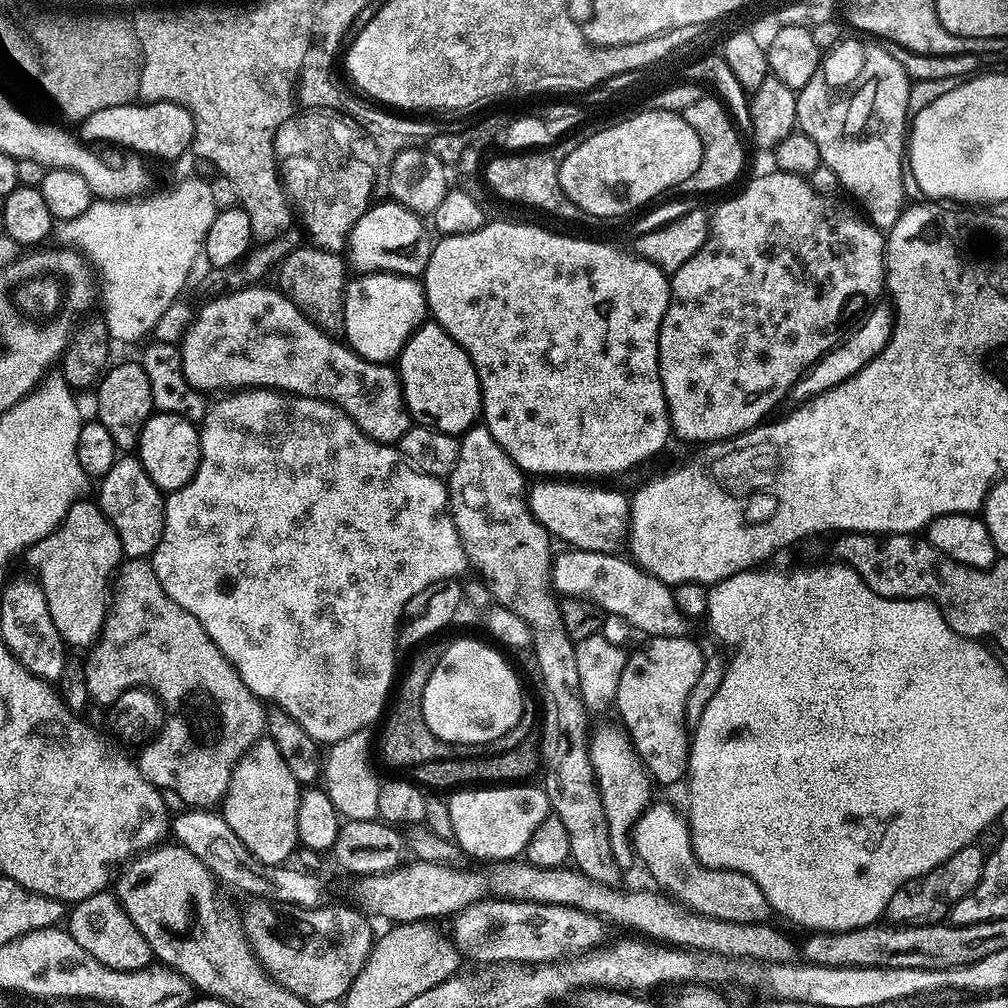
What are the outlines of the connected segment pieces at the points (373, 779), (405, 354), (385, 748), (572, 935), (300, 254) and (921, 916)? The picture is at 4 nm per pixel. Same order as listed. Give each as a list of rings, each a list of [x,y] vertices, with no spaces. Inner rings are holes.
[[[363,728],[331,745],[322,764],[322,787],[344,820],[377,819],[378,790],[382,780],[376,777],[376,768],[372,765],[374,736],[370,733],[368,728]]]
[[[425,322],[412,333],[398,357],[404,405],[417,425],[459,437],[481,419],[478,374],[462,346],[441,324]]]
[[[432,646],[421,647],[415,653],[417,656],[413,658],[408,673],[404,677],[402,677],[403,675],[399,677],[394,699],[391,701],[386,712],[386,719],[383,721],[383,724],[385,723],[384,733],[378,736],[379,755],[381,752],[384,755],[385,762],[393,764],[396,768],[411,770],[418,767],[422,762],[488,756],[488,744],[452,744],[452,752],[448,752],[451,743],[438,738],[438,734],[434,734],[434,730],[430,730],[430,726],[426,726],[426,718],[422,710],[422,698],[426,694],[426,682],[430,682],[430,674],[437,662],[440,661],[441,654],[439,647],[428,647]],[[436,744],[440,744],[440,748],[444,748],[444,752],[436,752]]]
[[[485,898],[466,906],[456,913],[453,923],[457,947],[467,959],[469,956],[484,964],[516,963],[516,966],[564,962],[587,954],[604,944],[609,928],[600,917],[570,906],[503,898]]]
[[[306,244],[304,248],[295,247],[288,256],[284,257],[281,270],[283,278],[288,280],[289,299],[324,332],[341,333],[345,324],[344,297],[348,282],[345,259],[339,253],[324,251]]]
[[[971,844],[958,850],[958,854],[946,858],[942,866],[934,866],[934,870],[906,882],[896,891],[894,898],[890,898],[886,913],[887,923],[892,926],[941,923],[951,913],[952,907],[962,898],[966,898],[966,894],[970,894],[974,886],[978,886],[985,859],[982,850],[976,844]]]

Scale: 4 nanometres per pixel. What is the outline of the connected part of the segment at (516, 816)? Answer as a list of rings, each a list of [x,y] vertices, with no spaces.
[[[531,783],[519,786],[464,786],[447,797],[450,823],[454,826],[452,840],[461,853],[484,862],[514,860],[524,855],[530,834],[550,815],[548,796],[543,787],[531,788]]]

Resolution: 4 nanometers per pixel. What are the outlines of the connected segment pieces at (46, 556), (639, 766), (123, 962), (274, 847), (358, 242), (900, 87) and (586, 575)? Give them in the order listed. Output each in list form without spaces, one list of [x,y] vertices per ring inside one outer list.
[[[85,498],[77,500],[66,518],[44,540],[27,549],[26,556],[40,571],[38,583],[44,589],[50,606],[50,618],[58,626],[58,634],[65,645],[78,644],[87,649],[96,643],[110,603],[110,581],[122,563],[120,539],[104,517],[99,503]]]
[[[604,726],[597,733],[595,731],[591,735],[589,748],[596,785],[599,786],[603,810],[606,813],[611,853],[614,854],[615,864],[620,870],[628,872],[628,869],[636,864],[635,849],[631,844],[631,831],[635,827],[637,818],[649,808],[653,801],[654,782],[648,775],[644,761],[633,746],[632,739],[621,727],[614,726]]]
[[[105,890],[85,900],[75,901],[66,916],[66,930],[72,935],[74,942],[78,942],[78,946],[82,946],[86,954],[94,954],[94,958],[98,958],[102,966],[129,972],[146,968],[153,963],[154,957],[146,938],[142,938],[138,926],[130,922],[126,910],[111,891]]]
[[[266,736],[252,744],[232,771],[227,794],[220,812],[234,834],[256,860],[264,864],[281,865],[295,853],[297,838],[297,808],[301,789],[283,761],[278,748]]]
[[[379,202],[373,203],[370,207],[368,207],[368,209],[364,211],[362,218],[358,218],[358,222],[352,228],[352,233],[348,235],[348,243],[346,245],[347,263],[351,265],[352,268],[353,266],[356,267],[357,269],[355,271],[360,274],[371,274],[373,272],[394,272],[397,276],[411,276],[413,278],[419,277],[421,273],[423,273],[424,267],[428,265],[428,259],[432,253],[433,241],[431,239],[428,240],[429,229],[426,227],[426,224],[426,229],[424,229],[424,224],[422,221],[420,221],[423,220],[421,213],[411,212],[406,206],[402,206],[401,204],[397,204],[395,202],[387,203],[388,204],[379,204]]]
[[[844,38],[841,39],[836,47],[827,49],[827,51],[823,53],[818,70],[814,70],[814,78],[810,78],[810,82],[806,82],[806,86],[802,86],[795,93],[796,123],[799,131],[805,132],[814,142],[814,146],[818,146],[821,165],[830,170],[834,170],[834,174],[840,179],[840,188],[843,189],[843,191],[848,191],[849,194],[857,200],[855,203],[859,205],[861,209],[863,209],[862,207],[865,208],[863,211],[875,228],[887,230],[894,226],[894,222],[898,222],[900,213],[903,212],[906,207],[906,199],[903,192],[902,170],[906,167],[906,129],[910,124],[910,115],[907,110],[907,94],[910,79],[907,73],[904,72],[902,65],[896,61],[895,55],[893,55],[887,47],[881,46],[876,42],[868,43],[872,44],[863,44],[860,40],[848,40],[848,38]]]
[[[572,548],[555,557],[552,566],[552,586],[561,597],[590,599],[601,613],[618,618],[626,618],[626,622],[637,632],[645,632],[645,637],[653,636],[688,636],[689,617],[681,612],[674,602],[672,588],[663,584],[651,572],[645,572],[631,559],[623,560],[620,554],[602,554],[601,552],[587,552],[581,548]]]

